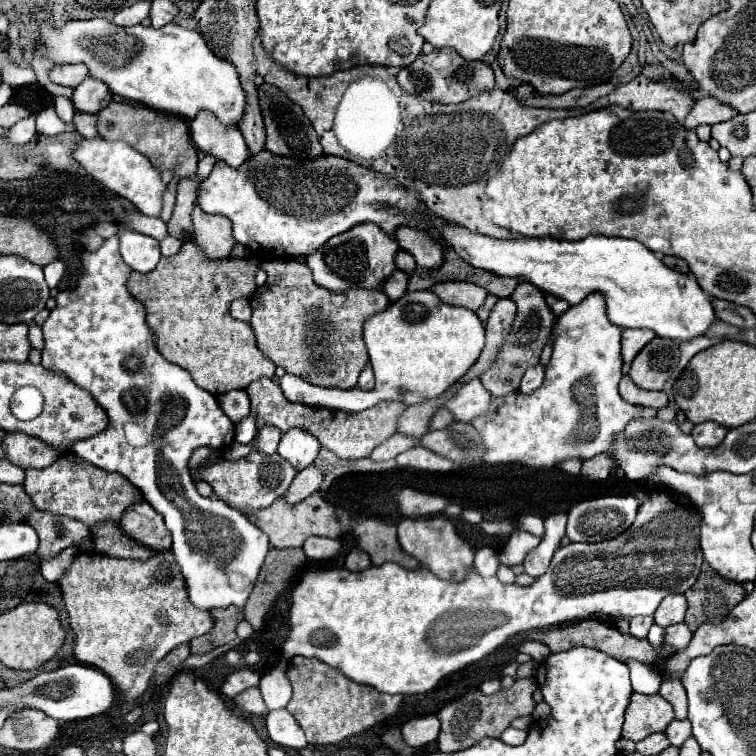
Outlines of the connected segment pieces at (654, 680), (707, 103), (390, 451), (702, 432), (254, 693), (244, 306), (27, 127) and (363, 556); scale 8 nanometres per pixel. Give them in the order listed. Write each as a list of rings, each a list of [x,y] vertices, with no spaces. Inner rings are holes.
[[[626,661],[630,667],[630,677],[632,677],[632,687],[636,693],[658,693],[658,687],[662,683],[662,677],[656,669],[640,663],[640,661]]]
[[[702,97],[702,99],[694,101],[692,111],[688,113],[688,117],[684,121],[684,127],[686,129],[696,129],[698,125],[716,125],[716,123],[732,119],[734,115],[738,115],[738,113],[732,111],[732,107],[720,105],[718,99]]]
[[[394,433],[390,439],[386,439],[384,443],[380,443],[380,445],[370,453],[370,459],[372,459],[372,461],[388,461],[388,459],[394,459],[396,455],[400,455],[402,451],[412,449],[414,445],[418,445],[418,439],[412,439],[412,437]]]
[[[706,421],[706,423],[694,425],[690,435],[694,437],[698,447],[718,447],[724,441],[726,433],[728,433],[728,427],[722,427],[714,421]]]
[[[250,687],[246,691],[242,691],[240,695],[234,697],[236,705],[244,711],[244,713],[250,713],[250,715],[262,715],[266,713],[266,705],[264,705],[264,699],[262,699],[262,693],[258,687]]]
[[[236,299],[236,301],[230,305],[230,315],[232,315],[234,319],[240,319],[240,321],[250,321],[250,315],[252,315],[250,301],[248,301],[248,299]]]
[[[30,115],[28,119],[12,125],[12,127],[6,131],[6,139],[8,139],[12,145],[26,145],[26,143],[32,141],[34,137],[36,137],[34,115]]]
[[[352,549],[352,551],[346,555],[344,565],[346,565],[346,569],[350,569],[350,571],[364,571],[364,569],[368,569],[368,567],[372,565],[372,561],[370,561],[370,555],[368,555],[366,551],[362,551],[362,549]]]

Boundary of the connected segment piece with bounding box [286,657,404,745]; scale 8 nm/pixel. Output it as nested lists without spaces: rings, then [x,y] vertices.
[[[294,657],[286,675],[294,689],[294,695],[286,709],[300,723],[308,743],[312,745],[340,743],[354,733],[362,733],[376,723],[382,723],[380,719],[394,717],[404,699],[402,695],[386,695],[370,685],[360,685],[318,659]]]

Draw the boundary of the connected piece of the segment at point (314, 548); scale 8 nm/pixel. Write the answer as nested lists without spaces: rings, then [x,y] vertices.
[[[312,535],[304,541],[302,549],[306,557],[312,561],[326,561],[326,559],[336,557],[340,553],[340,547],[342,547],[340,539],[324,539],[324,537]]]

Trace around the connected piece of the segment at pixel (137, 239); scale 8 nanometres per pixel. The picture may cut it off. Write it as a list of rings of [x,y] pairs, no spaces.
[[[120,229],[118,237],[120,237],[120,255],[130,265],[130,269],[138,273],[154,271],[160,259],[160,245],[156,239],[128,229]]]

